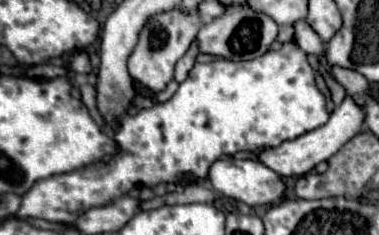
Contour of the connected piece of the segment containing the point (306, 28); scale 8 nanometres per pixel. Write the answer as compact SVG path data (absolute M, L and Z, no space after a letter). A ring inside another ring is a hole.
M298 21L294 23L296 29L296 45L312 55L322 55L324 53L324 45L322 39L318 37L318 33L314 33L314 29L310 29L310 25L306 25L306 21Z

